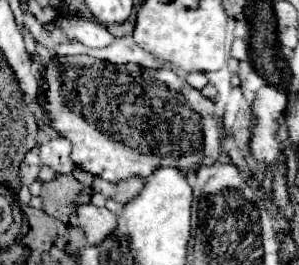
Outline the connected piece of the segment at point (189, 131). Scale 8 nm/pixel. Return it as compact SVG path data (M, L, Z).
M87 55L53 57L45 71L49 91L43 107L49 115L51 127L73 143L71 159L83 171L107 179L111 183L123 181L131 175L147 179L157 167L179 167L195 171L201 165L215 163L221 149L221 123L215 117L215 105L177 77L171 69L143 69L139 65L113 65Z

